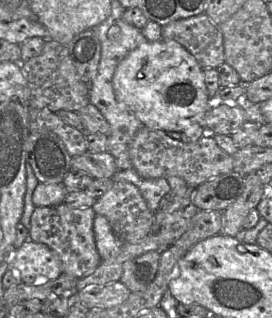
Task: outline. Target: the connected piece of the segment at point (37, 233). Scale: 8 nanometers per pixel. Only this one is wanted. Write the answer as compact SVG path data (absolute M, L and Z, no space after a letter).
M62 203L57 206L36 207L31 216L30 238L43 243L61 260L63 274L79 279L92 274L101 263L93 223L96 212L92 208L77 209Z

